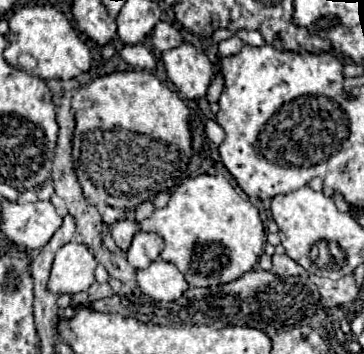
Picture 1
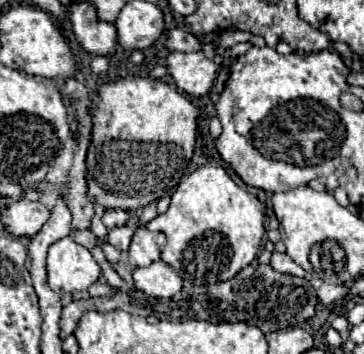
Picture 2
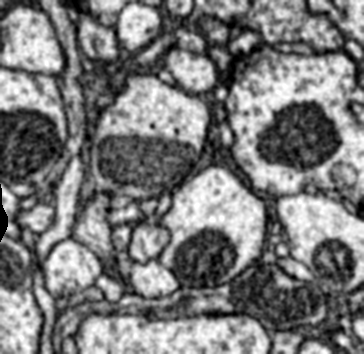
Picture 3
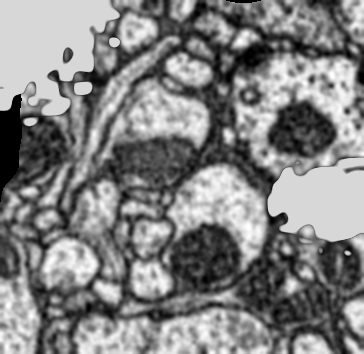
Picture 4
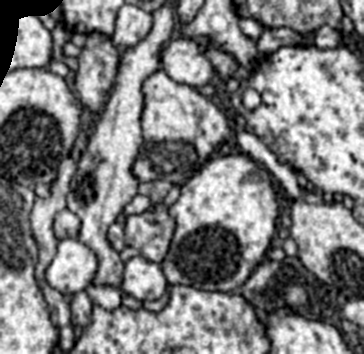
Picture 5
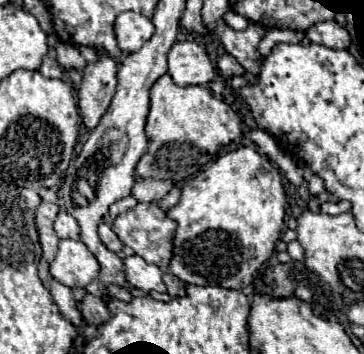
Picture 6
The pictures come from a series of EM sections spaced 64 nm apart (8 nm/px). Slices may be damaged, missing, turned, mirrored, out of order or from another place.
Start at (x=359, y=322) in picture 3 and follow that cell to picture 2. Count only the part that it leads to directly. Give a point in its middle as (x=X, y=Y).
(x=360, y=334)

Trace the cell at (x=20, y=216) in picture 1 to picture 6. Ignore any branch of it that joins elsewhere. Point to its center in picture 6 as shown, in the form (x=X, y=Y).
(x=67, y=226)

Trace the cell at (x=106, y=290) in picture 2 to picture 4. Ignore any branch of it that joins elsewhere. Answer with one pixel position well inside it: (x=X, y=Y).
(x=81, y=300)

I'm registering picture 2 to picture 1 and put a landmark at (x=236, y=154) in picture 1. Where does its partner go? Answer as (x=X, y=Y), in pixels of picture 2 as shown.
(x=229, y=145)

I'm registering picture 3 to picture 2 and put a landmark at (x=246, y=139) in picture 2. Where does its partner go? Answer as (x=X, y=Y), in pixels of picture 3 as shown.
(x=254, y=145)

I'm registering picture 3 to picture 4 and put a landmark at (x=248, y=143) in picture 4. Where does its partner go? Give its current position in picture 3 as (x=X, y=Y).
(x=250, y=147)

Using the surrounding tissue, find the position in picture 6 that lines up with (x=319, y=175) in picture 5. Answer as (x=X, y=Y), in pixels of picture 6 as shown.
(x=323, y=178)

